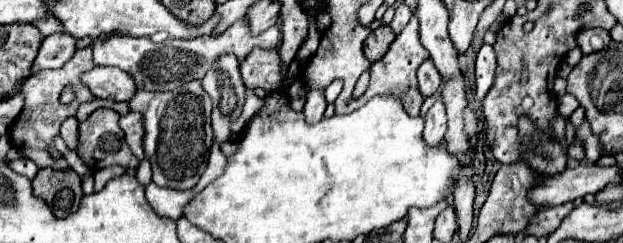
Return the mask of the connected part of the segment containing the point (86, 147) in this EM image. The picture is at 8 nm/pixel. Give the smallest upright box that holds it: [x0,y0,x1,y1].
[76,107,140,171]

